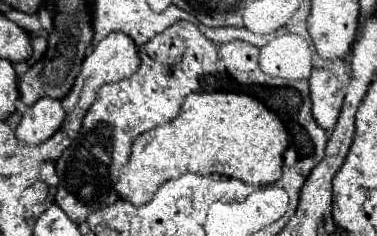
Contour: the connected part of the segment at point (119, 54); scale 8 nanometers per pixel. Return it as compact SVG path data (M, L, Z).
M116 31L116 33L110 33L106 39L102 39L102 41L92 49L92 53L84 59L82 69L80 69L80 75L76 77L76 81L74 81L72 89L68 91L68 95L62 99L62 105L64 105L64 111L66 111L66 121L64 121L64 125L62 125L48 141L44 141L42 145L38 145L38 147L26 147L26 153L28 153L30 157L34 157L36 161L44 161L44 159L56 161L56 159L62 155L62 151L72 143L72 139L78 135L78 131L80 131L80 127L82 127L82 121L84 121L88 109L92 107L92 103L94 103L94 99L96 99L100 87L102 87L104 83L116 83L116 81L120 81L120 79L130 77L130 75L138 69L138 65L140 65L138 47L134 45L134 41L132 41L128 35Z

